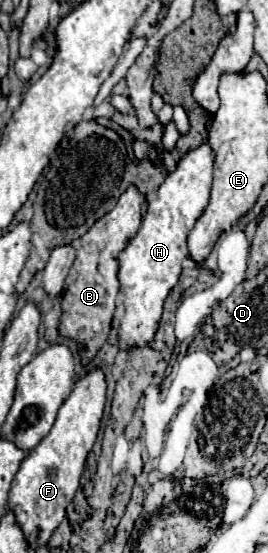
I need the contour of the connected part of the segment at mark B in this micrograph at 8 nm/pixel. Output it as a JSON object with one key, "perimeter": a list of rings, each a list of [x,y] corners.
{"perimeter":[[[127,187],[127,191],[119,197],[117,205],[103,215],[83,237],[75,239],[71,245],[77,249],[77,257],[71,265],[71,271],[65,279],[63,289],[63,317],[59,333],[65,337],[71,337],[73,341],[85,345],[81,355],[83,363],[89,363],[99,347],[105,343],[113,313],[115,313],[115,299],[119,291],[119,279],[117,279],[117,255],[127,247],[131,237],[137,233],[141,225],[141,203],[145,197],[139,193],[137,187]]]}

